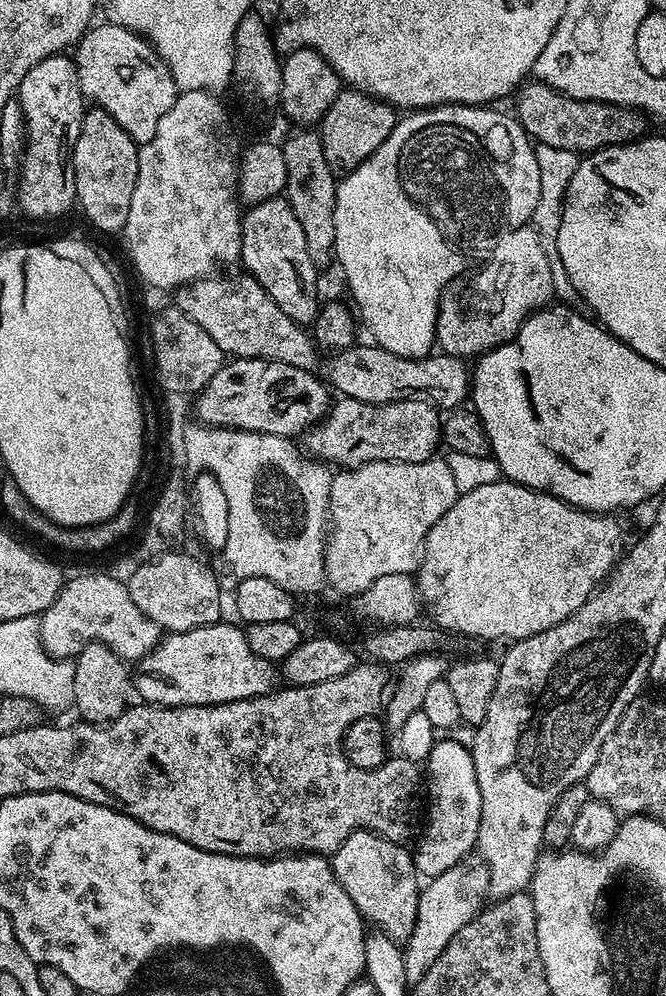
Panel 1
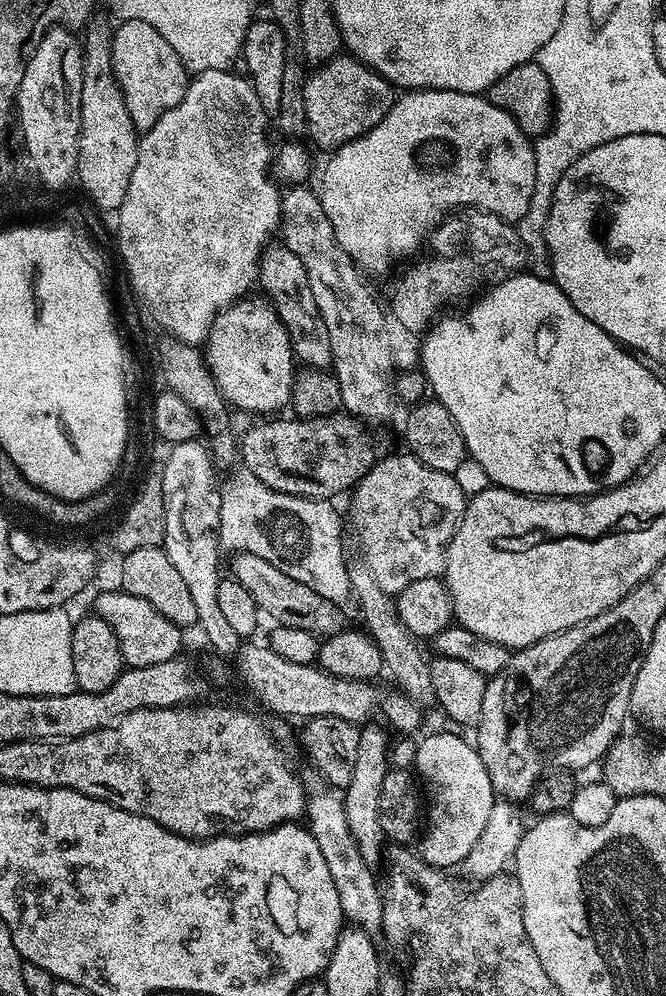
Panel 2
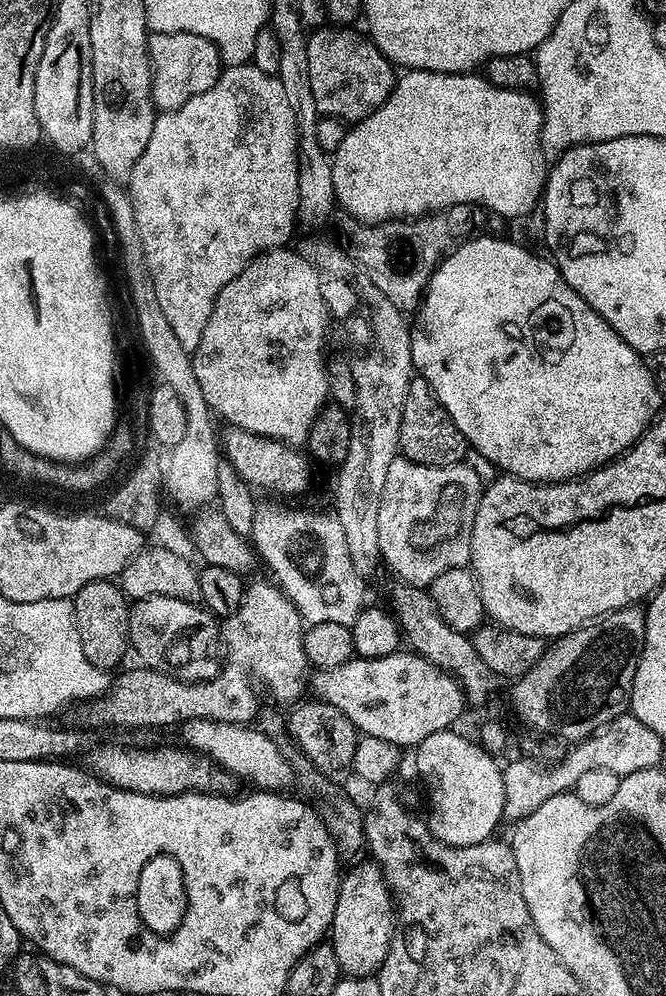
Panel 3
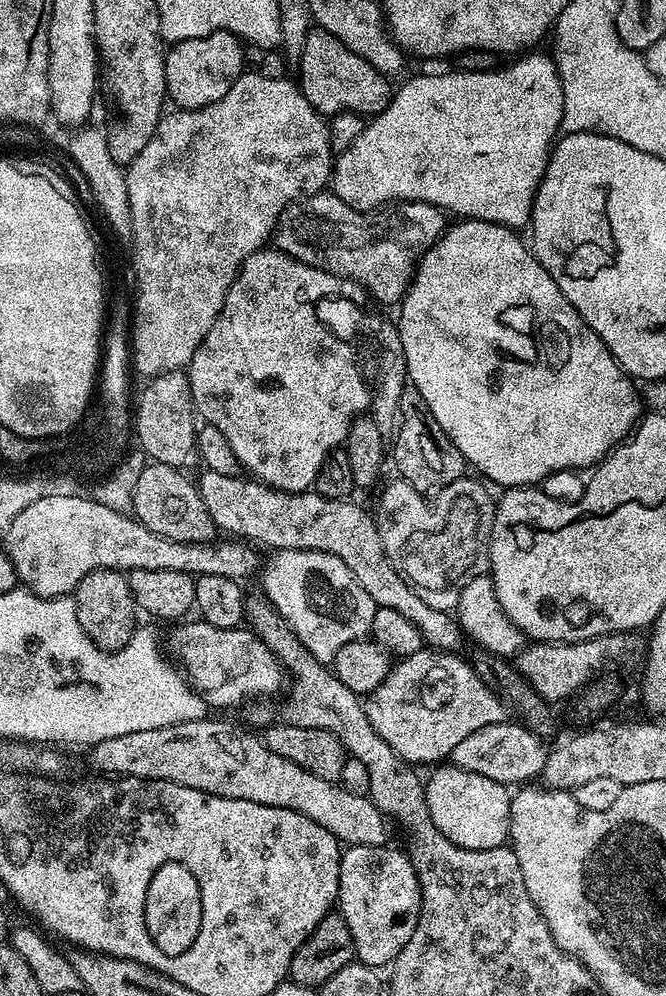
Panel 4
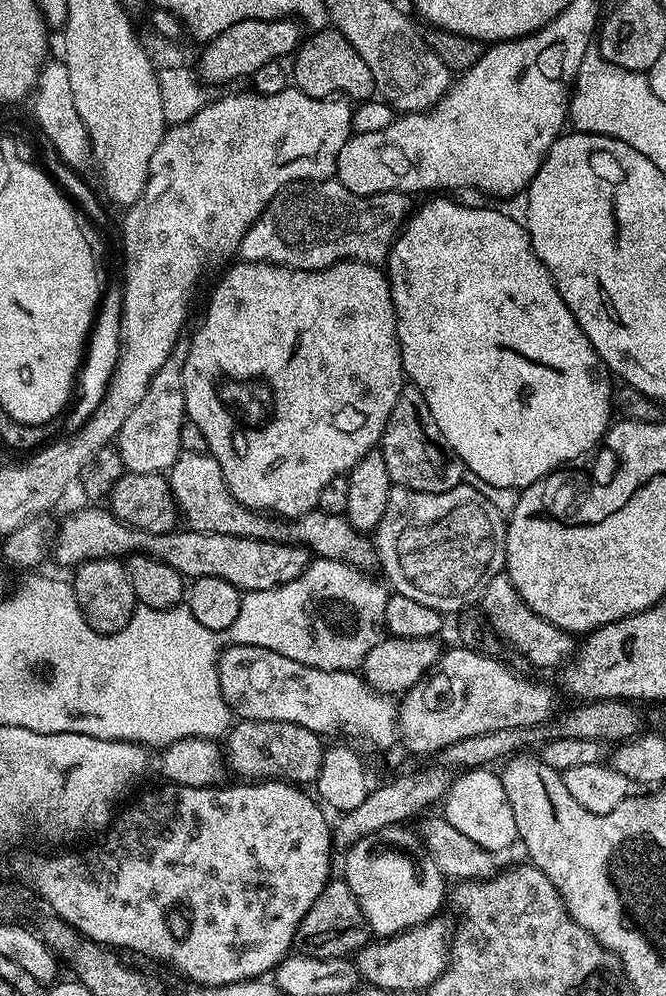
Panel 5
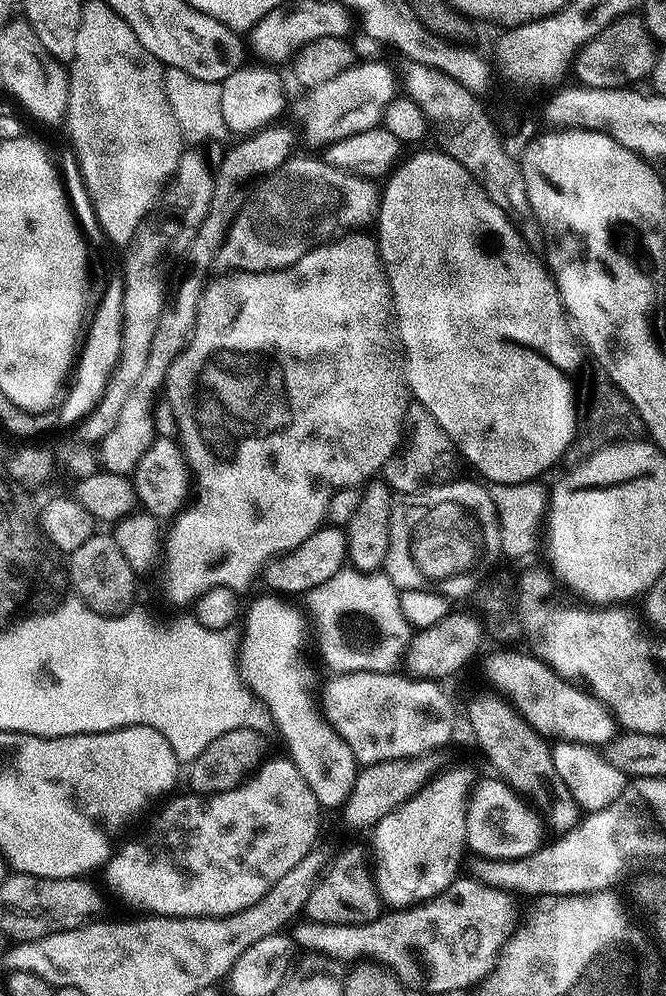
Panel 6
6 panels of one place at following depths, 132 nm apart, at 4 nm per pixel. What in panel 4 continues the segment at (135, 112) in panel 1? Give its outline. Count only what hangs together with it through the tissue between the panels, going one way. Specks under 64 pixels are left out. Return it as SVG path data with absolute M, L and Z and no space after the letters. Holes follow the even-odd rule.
M214 32L209 36L194 36L191 40L173 43L164 57L164 87L169 101L177 109L205 108L223 98L234 82L246 70L245 45L232 32Z

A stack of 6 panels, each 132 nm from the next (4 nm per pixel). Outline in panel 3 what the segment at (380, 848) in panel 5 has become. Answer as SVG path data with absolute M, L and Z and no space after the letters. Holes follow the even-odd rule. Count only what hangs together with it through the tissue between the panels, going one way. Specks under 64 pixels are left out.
M374 862L357 863L343 873L338 906L330 929L330 943L344 976L372 976L379 973L394 939L394 901L382 870Z

